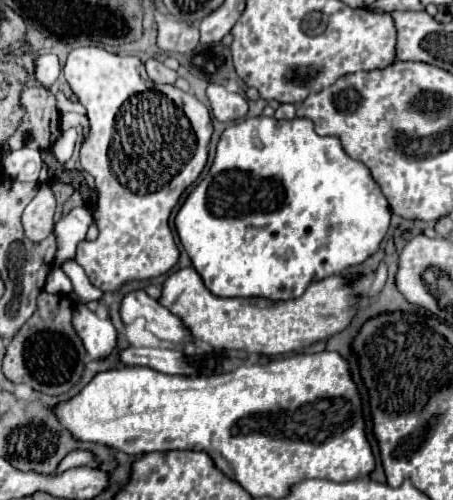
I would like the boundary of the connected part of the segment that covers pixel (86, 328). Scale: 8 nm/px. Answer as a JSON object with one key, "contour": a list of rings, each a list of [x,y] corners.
{"contour":[[[78,304],[74,306],[74,330],[82,338],[82,344],[86,352],[100,360],[112,352],[116,346],[116,330],[110,320],[100,320],[94,312],[90,312],[86,306]]]}

